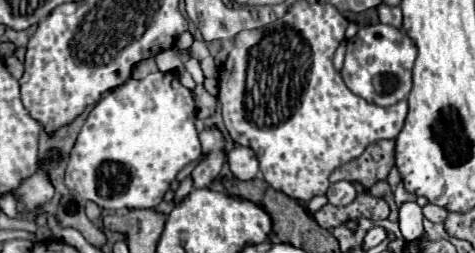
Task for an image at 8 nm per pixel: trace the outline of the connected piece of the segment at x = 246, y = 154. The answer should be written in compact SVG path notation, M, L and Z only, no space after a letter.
M235 146L227 154L227 162L229 162L233 176L239 180L253 180L259 172L259 162L257 162L255 152L245 146Z

